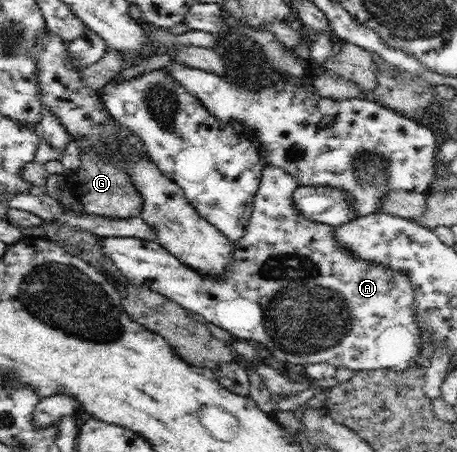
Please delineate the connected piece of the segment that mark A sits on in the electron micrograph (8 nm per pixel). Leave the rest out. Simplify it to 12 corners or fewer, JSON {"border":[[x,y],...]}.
{"border":[[265,162],[220,277],[99,237],[136,286],[292,364],[416,364],[408,274]]}

